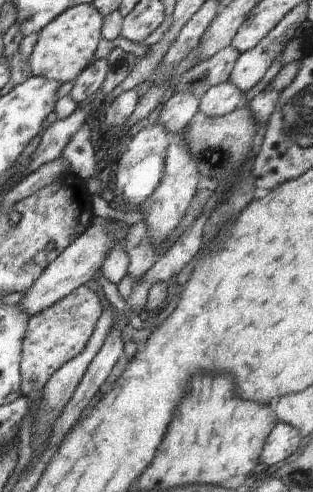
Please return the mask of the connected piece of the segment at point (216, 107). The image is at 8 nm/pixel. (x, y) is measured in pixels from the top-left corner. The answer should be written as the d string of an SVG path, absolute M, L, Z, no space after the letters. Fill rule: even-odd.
M223 82L209 88L200 98L198 113L208 116L208 118L218 118L226 116L244 101L245 93L238 90L231 82Z

